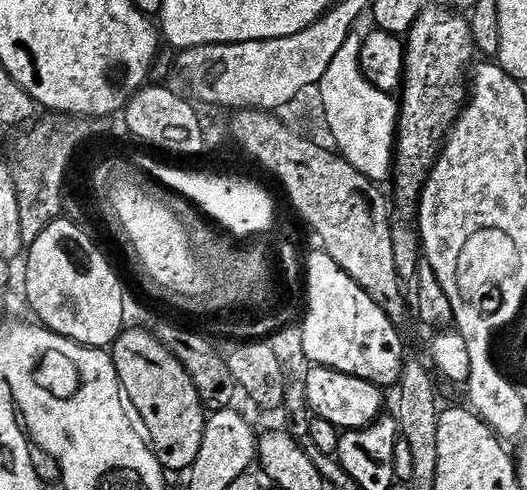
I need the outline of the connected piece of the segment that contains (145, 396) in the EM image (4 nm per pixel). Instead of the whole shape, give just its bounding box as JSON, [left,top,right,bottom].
[112,330,208,472]

